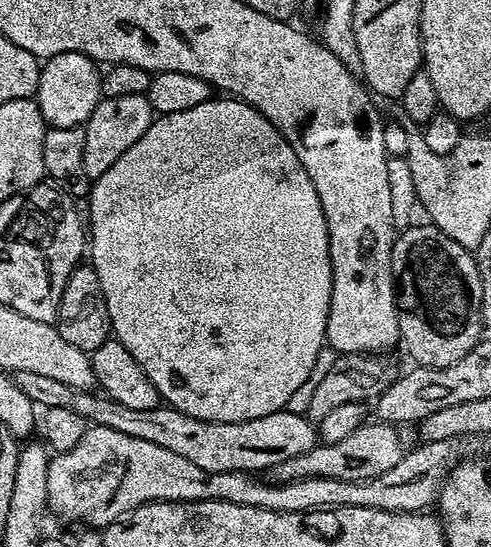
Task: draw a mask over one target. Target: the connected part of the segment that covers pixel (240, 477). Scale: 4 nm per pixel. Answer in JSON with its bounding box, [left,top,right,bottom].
[46,424,462,530]

